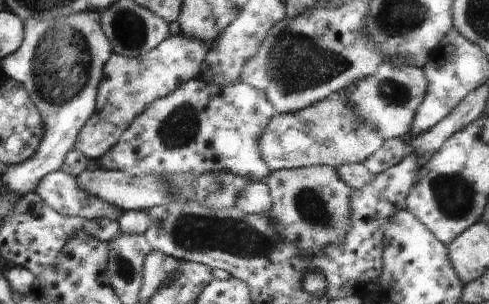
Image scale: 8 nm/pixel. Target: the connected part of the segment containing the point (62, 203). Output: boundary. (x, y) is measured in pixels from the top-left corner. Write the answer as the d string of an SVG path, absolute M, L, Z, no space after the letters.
M62 170L44 176L38 183L35 192L52 210L61 215L81 216L86 220L91 218L118 220L122 214L117 206L91 197L77 185L73 176Z

